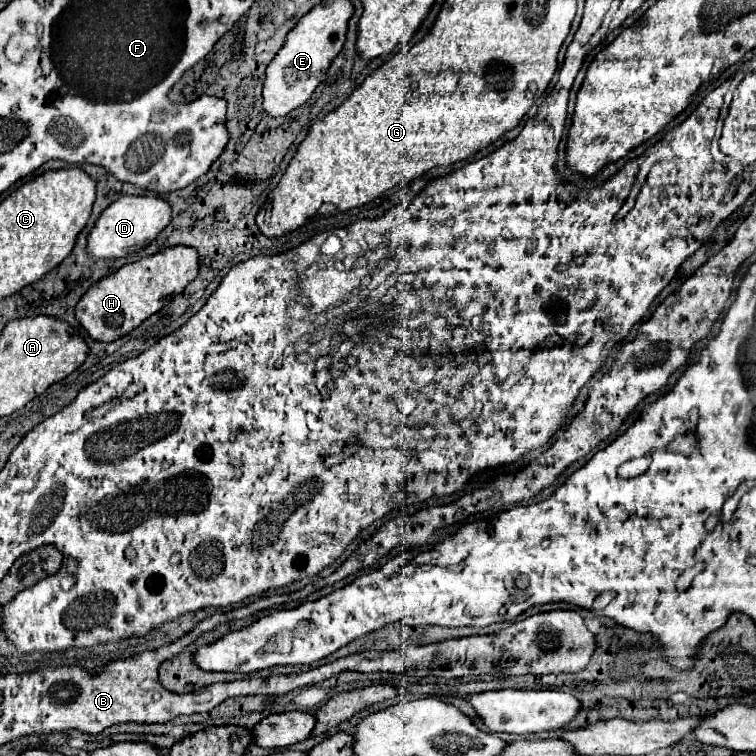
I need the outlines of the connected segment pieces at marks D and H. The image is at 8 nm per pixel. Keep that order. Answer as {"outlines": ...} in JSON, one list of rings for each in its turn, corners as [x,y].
{"outlines":[[[[122,196],[112,202],[96,220],[86,238],[86,252],[96,260],[118,260],[132,256],[150,244],[170,222],[170,206],[156,196]]],[[[190,246],[166,248],[96,282],[76,304],[76,320],[96,342],[114,342],[138,328],[146,318],[162,310],[198,274],[198,254]]]]}

